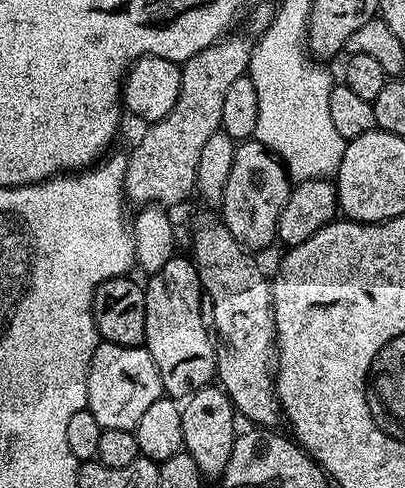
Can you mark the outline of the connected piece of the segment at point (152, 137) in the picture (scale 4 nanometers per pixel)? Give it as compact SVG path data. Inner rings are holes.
M224 36L182 62L181 95L173 111L169 111L165 119L150 122L149 127L144 128L147 130L140 135L135 150L129 153L123 191L132 206L156 204L172 207L195 193L195 176L201 150L205 148L209 135L220 132L225 95L236 79L245 76L251 58L252 42L243 37L231 36Z

